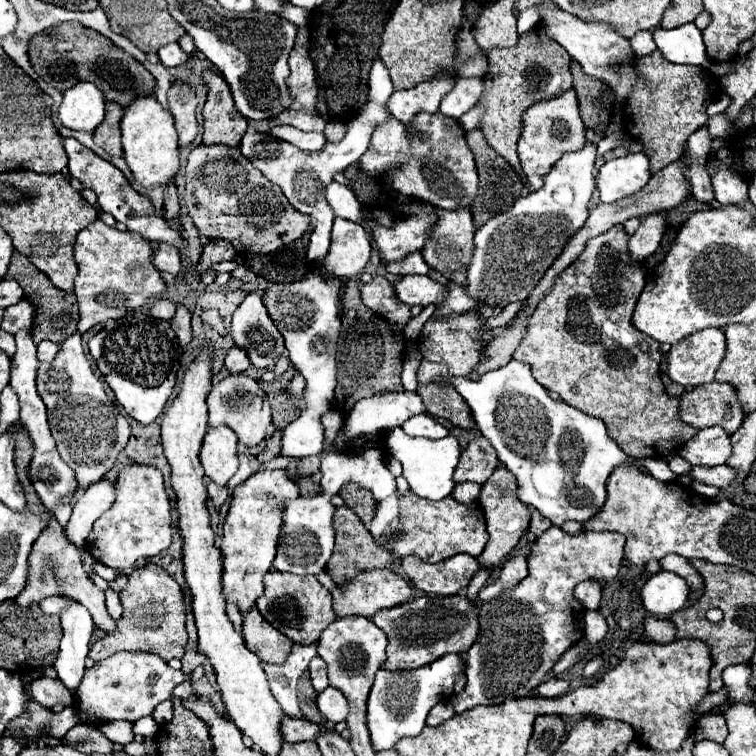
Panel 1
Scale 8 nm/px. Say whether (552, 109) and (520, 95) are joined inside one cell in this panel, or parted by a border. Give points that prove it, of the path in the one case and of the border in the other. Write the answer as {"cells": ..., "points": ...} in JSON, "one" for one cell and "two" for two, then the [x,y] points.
{"cells":"two","points":[[524,177],[517,152],[518,141],[523,131],[523,114],[536,103],[556,98],[568,89],[572,89]]}

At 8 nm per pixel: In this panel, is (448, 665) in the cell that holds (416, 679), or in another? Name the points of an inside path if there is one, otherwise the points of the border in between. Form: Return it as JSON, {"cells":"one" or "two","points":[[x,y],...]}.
{"cells":"one","points":[[445,668]]}

